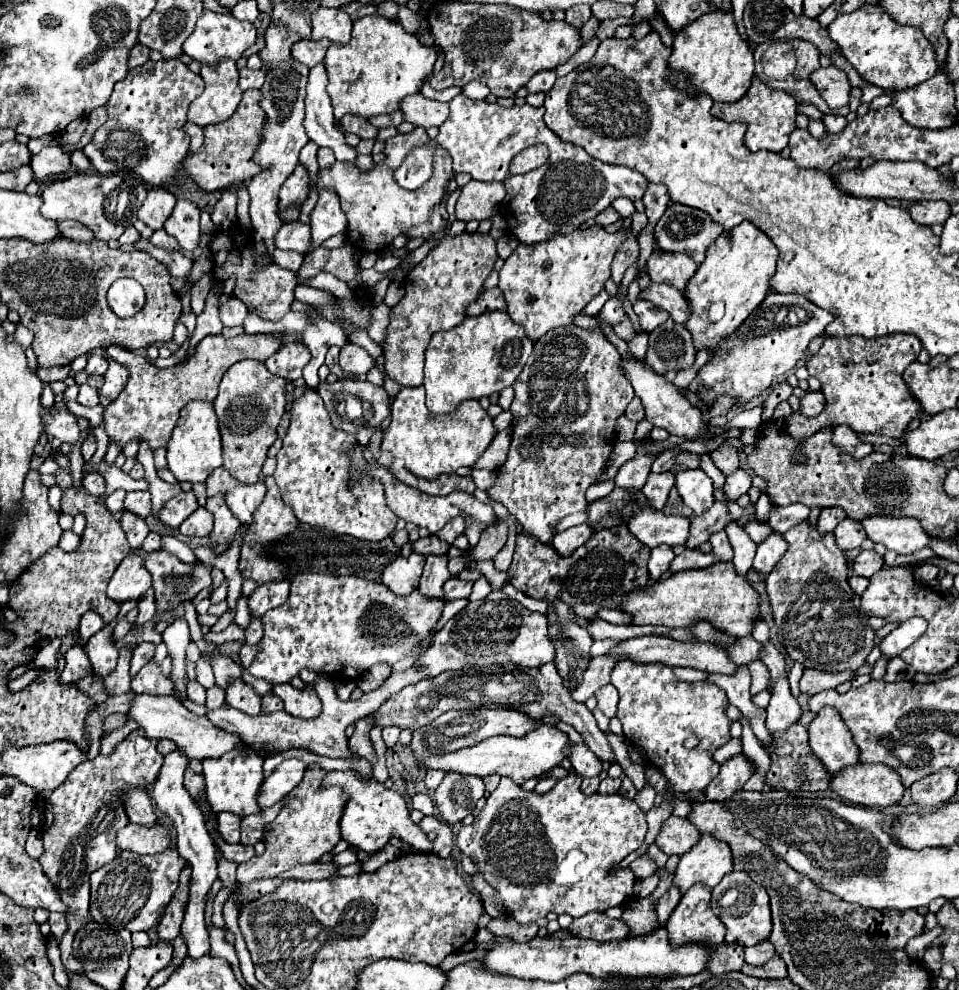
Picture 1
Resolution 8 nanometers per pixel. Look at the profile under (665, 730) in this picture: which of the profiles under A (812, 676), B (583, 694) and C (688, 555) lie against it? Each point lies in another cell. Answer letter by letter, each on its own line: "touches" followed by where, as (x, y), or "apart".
A: apart
B: touches (611, 670)
C: apart

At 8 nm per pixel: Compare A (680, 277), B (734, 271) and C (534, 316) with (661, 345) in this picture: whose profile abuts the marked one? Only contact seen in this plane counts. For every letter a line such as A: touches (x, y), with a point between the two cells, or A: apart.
A: apart
B: touches (692, 337)
C: apart

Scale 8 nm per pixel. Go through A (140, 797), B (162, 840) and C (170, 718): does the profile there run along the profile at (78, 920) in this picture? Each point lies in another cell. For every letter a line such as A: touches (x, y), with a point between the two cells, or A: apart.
A: touches (125, 800)
B: touches (115, 836)
C: touches (146, 735)

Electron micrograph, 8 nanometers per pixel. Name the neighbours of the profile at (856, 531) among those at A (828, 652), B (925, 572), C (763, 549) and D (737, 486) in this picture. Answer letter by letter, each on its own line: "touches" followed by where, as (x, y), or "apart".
A: touches (836, 542)
B: apart
C: apart
D: apart

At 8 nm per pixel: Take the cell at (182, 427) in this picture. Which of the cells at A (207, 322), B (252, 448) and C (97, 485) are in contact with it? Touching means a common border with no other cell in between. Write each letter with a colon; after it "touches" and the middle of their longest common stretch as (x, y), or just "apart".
A: apart
B: touches (219, 431)
C: apart

